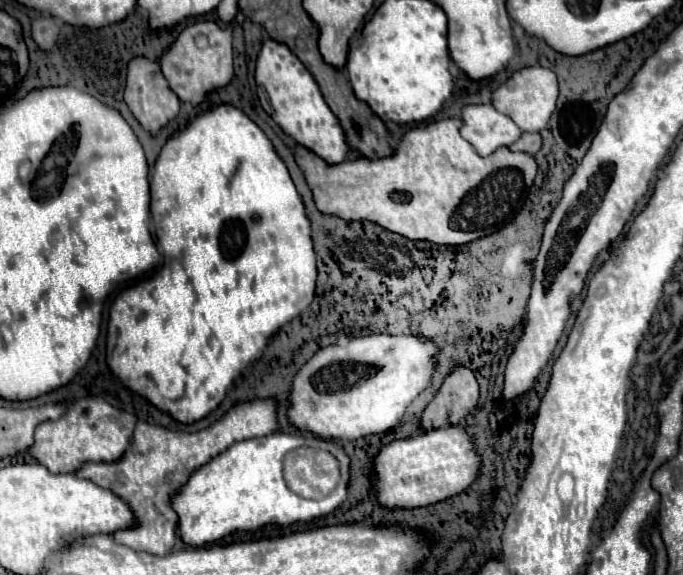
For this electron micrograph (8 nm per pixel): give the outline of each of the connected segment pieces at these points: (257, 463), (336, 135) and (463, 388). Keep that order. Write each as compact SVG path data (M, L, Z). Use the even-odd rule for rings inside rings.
M272 433L266 437L234 443L232 447L228 447L228 451L212 457L204 467L198 467L184 483L184 487L172 495L172 509L178 515L176 535L186 545L200 547L206 543L214 543L234 531L250 531L264 525L292 525L296 521L310 521L314 517L328 515L346 499L348 465L350 459L344 455L342 449L338 449L336 443L318 437ZM302 445L332 453L336 459L340 459L340 471L346 471L338 487L318 501L298 497L286 487L282 479L284 455Z
M272 39L264 41L256 63L256 91L260 103L272 107L270 117L282 127L286 135L308 147L328 165L338 165L346 159L348 145L344 143L340 123L336 123L336 117L320 95L312 75L308 75L300 59L296 59L296 55L292 55L292 51L288 51L288 47L282 43L276 43Z
M456 365L442 381L436 397L426 405L422 413L424 429L450 427L464 423L464 417L478 405L478 383L474 373Z

